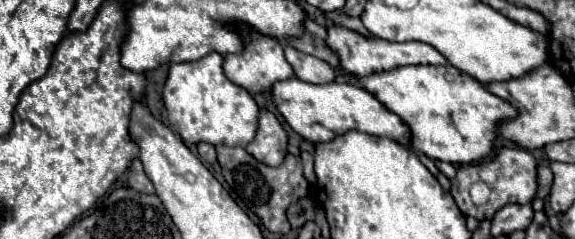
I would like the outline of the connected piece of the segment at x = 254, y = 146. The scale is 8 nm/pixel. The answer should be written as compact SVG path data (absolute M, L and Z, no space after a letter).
M271 111L259 113L255 139L245 147L249 155L265 165L279 165L287 155L287 133Z

